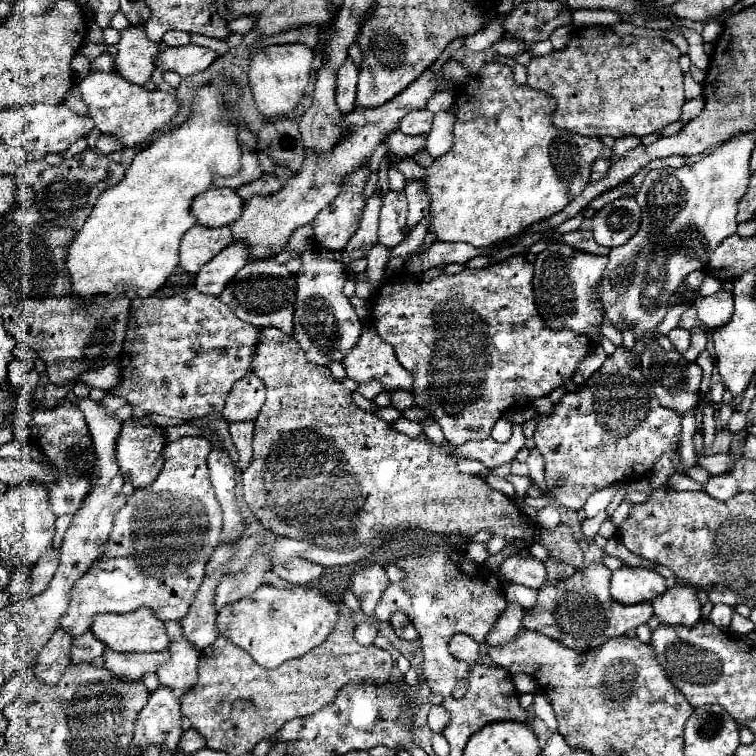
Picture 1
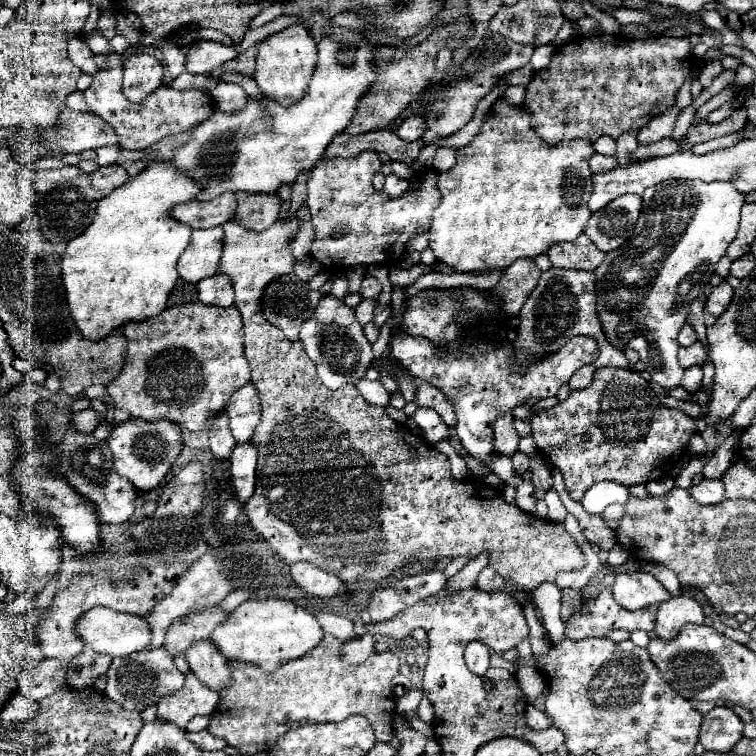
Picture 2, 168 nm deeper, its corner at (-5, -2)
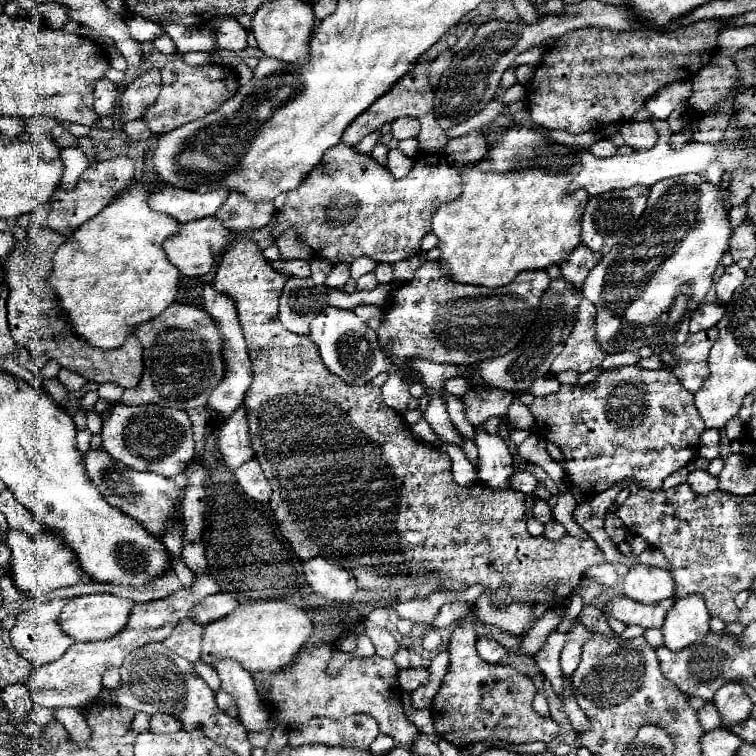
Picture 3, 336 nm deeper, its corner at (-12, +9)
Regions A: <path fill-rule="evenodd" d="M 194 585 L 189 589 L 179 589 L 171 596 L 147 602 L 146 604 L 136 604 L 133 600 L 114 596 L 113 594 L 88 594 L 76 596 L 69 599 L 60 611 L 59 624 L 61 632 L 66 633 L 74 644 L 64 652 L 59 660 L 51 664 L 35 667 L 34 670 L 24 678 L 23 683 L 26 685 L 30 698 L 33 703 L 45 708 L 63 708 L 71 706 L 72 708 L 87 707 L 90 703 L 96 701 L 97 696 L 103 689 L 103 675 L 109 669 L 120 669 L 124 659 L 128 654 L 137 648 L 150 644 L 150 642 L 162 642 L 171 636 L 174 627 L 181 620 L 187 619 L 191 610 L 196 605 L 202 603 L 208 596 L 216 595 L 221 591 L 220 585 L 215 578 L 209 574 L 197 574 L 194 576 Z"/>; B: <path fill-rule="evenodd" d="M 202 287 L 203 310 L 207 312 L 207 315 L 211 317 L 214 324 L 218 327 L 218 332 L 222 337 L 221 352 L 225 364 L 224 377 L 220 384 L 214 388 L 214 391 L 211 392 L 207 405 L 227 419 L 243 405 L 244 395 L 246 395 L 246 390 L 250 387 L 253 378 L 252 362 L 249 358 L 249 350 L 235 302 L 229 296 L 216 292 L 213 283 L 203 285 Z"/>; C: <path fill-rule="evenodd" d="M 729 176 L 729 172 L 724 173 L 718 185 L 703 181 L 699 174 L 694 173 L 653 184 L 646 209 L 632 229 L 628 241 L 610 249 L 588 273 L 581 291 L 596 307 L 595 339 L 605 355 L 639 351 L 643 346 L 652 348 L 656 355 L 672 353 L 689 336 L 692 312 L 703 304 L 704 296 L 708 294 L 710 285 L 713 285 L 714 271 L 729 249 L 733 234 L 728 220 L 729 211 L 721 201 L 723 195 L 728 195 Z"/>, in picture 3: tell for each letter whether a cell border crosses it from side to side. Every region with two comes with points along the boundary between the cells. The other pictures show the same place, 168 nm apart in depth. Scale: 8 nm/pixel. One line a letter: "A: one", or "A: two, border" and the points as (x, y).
A: two, border (134, 604), (127, 621), (114, 635), (95, 641), (74, 641)
B: one
C: one

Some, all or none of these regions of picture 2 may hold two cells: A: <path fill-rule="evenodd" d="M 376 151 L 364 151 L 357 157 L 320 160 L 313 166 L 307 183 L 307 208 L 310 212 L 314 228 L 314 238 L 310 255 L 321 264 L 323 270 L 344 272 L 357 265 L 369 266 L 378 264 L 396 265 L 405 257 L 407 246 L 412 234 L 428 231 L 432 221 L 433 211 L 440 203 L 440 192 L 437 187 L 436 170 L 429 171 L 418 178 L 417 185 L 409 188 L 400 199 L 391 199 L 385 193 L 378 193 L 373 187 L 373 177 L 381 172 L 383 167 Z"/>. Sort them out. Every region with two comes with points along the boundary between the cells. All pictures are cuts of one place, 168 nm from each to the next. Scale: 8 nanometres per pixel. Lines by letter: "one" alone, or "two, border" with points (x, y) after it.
A: one

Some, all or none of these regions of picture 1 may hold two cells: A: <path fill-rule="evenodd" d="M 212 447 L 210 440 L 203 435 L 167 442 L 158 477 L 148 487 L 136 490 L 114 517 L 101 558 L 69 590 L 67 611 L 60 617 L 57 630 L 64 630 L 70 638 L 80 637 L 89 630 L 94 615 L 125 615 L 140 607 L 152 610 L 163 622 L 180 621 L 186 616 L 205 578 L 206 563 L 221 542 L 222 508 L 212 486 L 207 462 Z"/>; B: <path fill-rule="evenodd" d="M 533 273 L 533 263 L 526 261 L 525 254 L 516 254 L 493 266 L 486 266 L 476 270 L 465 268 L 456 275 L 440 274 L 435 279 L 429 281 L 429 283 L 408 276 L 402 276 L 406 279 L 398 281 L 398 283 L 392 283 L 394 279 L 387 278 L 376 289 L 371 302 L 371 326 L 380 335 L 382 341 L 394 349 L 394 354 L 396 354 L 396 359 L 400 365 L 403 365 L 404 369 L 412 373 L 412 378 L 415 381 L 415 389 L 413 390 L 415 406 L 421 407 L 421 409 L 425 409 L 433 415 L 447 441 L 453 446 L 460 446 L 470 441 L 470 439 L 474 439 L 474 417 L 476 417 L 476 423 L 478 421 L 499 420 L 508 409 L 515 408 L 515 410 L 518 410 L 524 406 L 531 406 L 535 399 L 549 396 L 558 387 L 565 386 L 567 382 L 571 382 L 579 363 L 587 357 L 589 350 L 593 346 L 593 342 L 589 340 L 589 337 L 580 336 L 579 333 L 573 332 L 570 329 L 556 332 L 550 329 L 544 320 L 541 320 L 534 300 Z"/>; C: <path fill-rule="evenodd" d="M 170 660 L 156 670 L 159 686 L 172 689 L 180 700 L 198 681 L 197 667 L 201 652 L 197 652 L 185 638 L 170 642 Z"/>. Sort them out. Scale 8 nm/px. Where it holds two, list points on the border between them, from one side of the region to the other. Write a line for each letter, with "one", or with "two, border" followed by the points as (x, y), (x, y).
A: one
B: one
C: one

